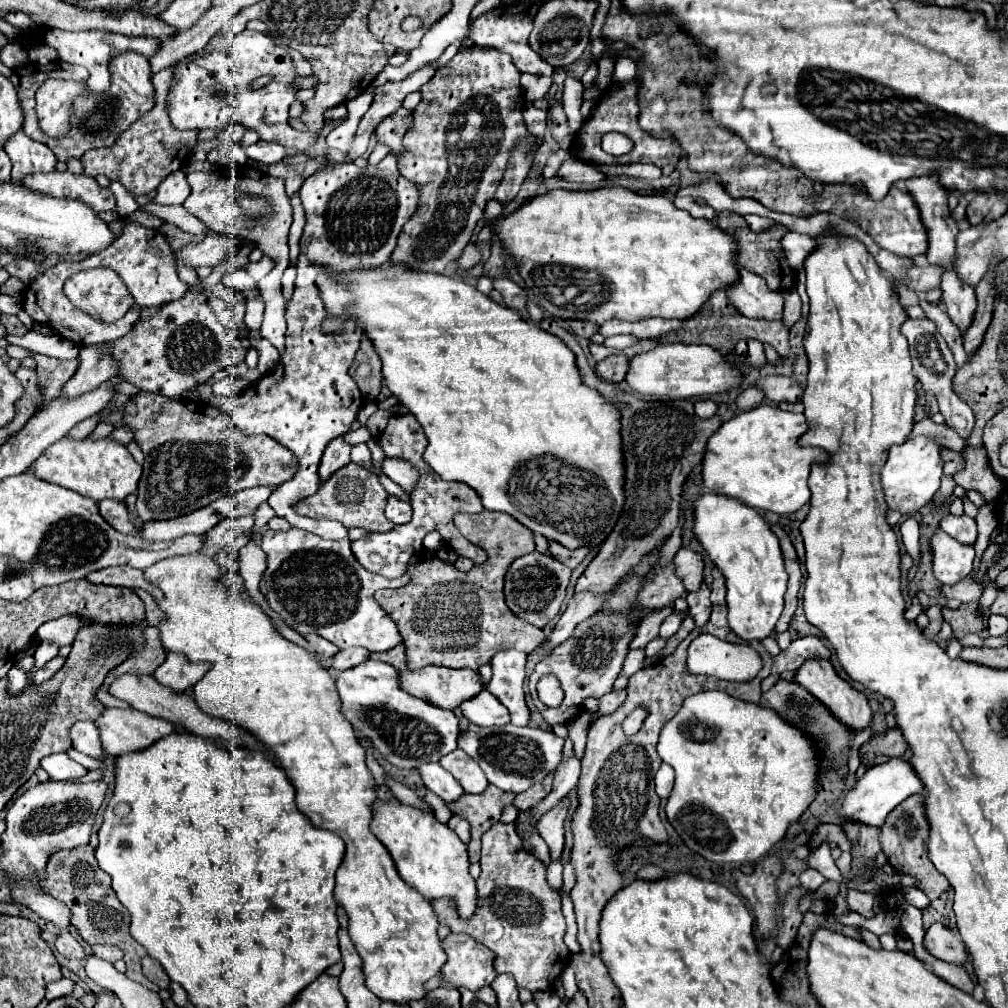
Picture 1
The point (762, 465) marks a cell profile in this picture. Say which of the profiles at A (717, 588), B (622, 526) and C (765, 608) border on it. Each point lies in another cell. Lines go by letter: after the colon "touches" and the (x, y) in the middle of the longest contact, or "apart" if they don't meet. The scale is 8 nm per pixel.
A: apart
B: touches (706, 441)
C: touches (740, 500)

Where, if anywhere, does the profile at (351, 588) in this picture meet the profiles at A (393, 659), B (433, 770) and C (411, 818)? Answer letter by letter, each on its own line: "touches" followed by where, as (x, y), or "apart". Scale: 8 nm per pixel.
A: touches (386, 649)
B: apart
C: apart

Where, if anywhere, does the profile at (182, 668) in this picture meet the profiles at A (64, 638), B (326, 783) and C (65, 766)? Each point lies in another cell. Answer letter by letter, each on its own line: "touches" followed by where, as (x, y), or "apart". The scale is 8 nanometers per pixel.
A: apart
B: touches (193, 662)
C: apart

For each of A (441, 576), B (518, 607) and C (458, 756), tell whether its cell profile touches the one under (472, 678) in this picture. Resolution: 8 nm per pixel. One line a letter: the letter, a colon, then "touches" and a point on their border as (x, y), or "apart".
A: touches (443, 666)
B: apart
C: apart

